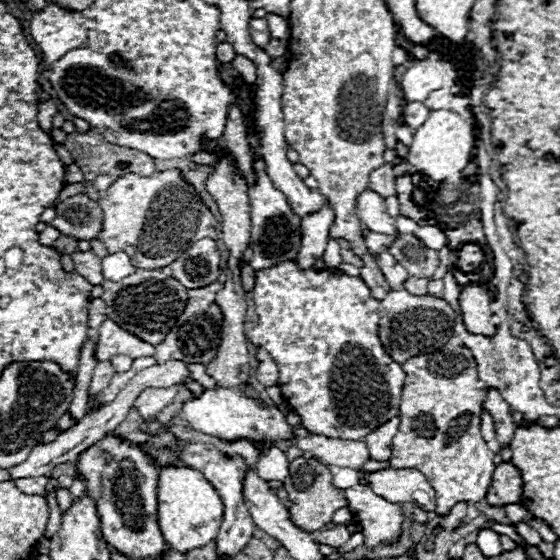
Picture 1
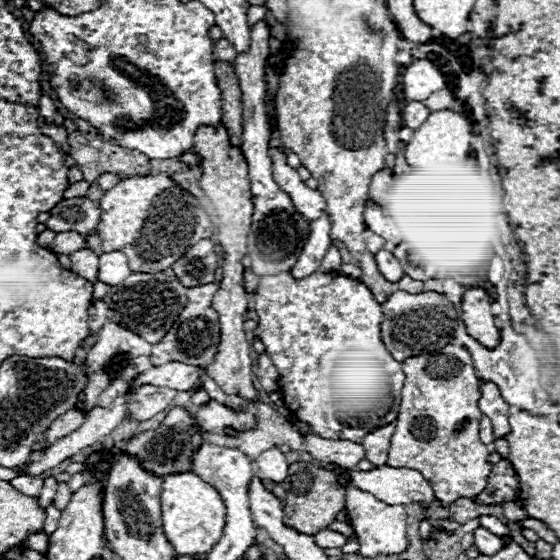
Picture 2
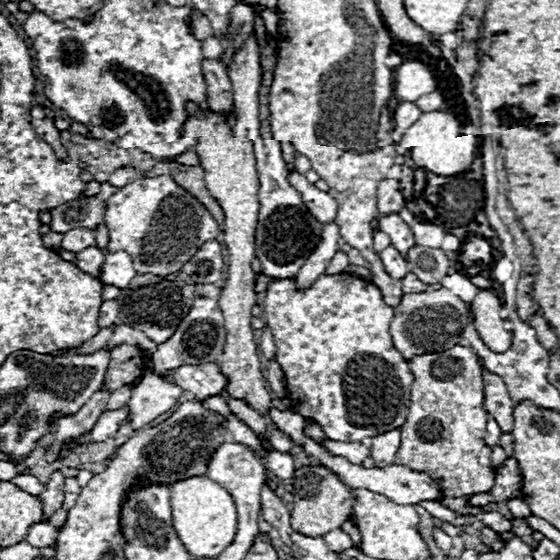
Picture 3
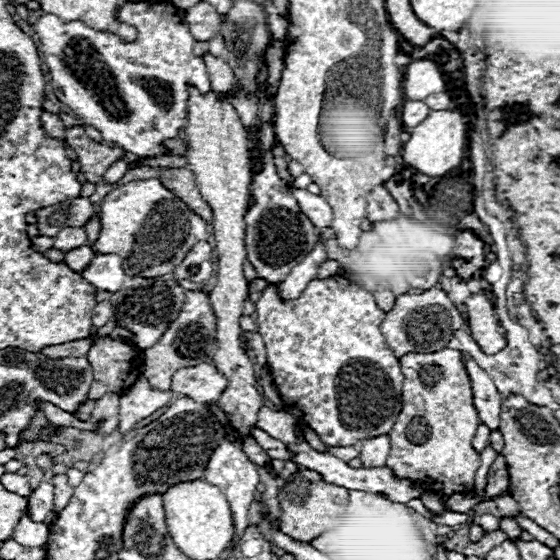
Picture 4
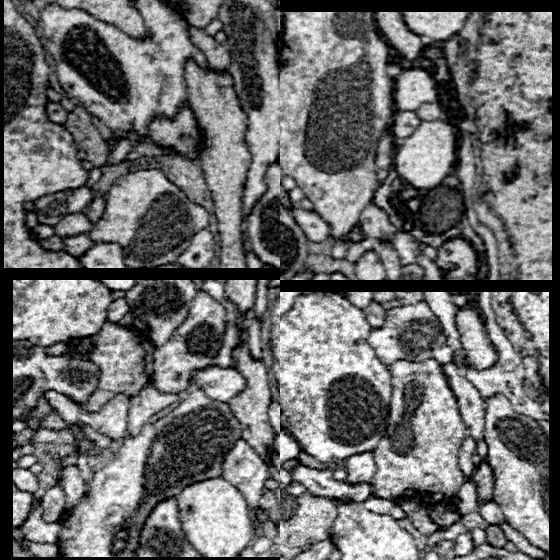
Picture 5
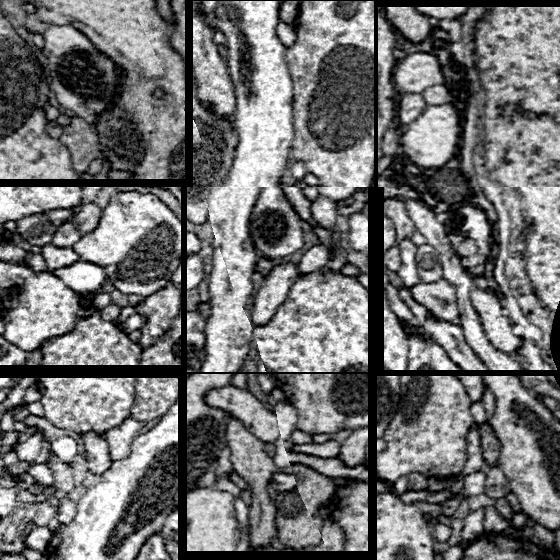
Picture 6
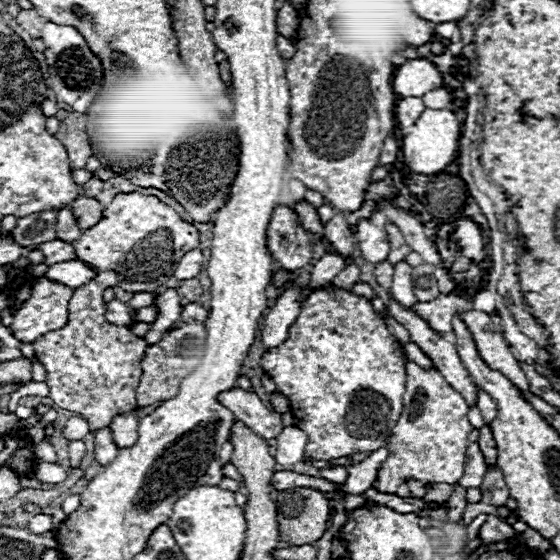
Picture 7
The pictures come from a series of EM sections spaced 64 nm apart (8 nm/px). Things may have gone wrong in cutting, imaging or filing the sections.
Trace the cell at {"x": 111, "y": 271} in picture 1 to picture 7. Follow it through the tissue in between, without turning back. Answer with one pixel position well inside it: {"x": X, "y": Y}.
{"x": 74, "y": 274}

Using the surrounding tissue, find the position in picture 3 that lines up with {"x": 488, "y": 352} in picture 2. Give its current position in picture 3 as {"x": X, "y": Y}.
{"x": 496, "y": 351}

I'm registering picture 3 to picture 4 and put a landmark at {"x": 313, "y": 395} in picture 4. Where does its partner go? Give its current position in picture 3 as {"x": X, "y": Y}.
{"x": 321, "y": 394}

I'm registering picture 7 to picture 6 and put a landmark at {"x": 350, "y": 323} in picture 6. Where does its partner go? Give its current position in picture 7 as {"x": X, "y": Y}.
{"x": 360, "y": 337}

